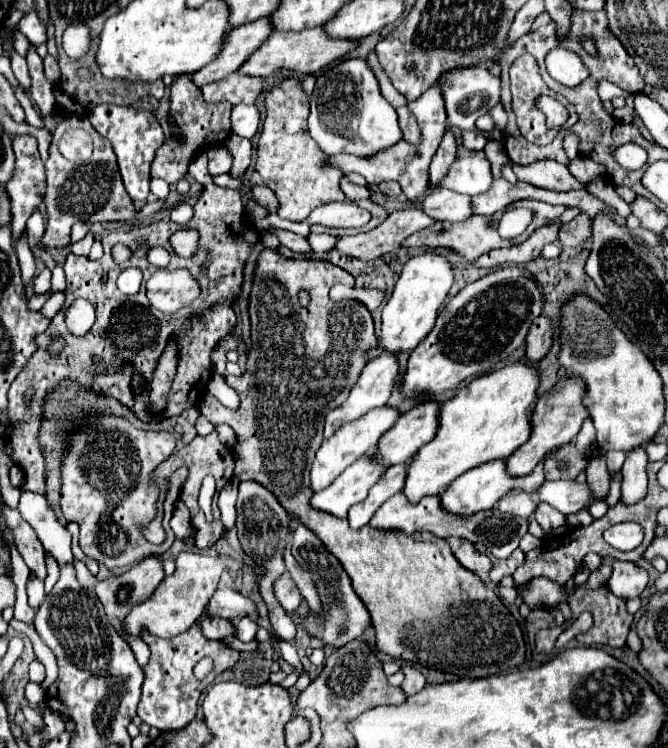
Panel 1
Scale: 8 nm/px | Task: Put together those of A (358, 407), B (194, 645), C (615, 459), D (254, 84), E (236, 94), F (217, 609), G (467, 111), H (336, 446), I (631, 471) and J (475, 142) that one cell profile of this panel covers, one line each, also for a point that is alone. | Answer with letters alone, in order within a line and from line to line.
A
B
C
D E
F
G
H
I
J

